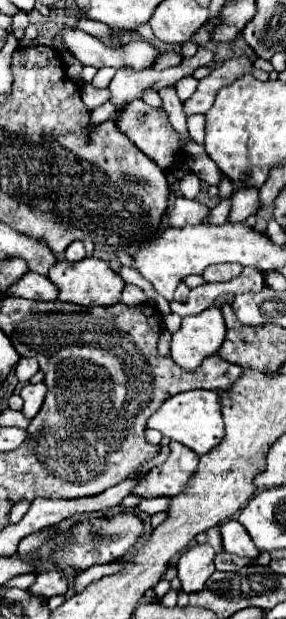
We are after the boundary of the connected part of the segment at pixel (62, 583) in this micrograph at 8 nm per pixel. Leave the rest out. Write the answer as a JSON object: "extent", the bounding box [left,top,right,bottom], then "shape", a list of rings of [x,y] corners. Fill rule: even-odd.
{"extent":[31,570,69,596],"shape":[[[45,570],[37,574],[37,580],[31,586],[31,594],[35,596],[59,596],[69,590],[69,580],[63,570]]]}

